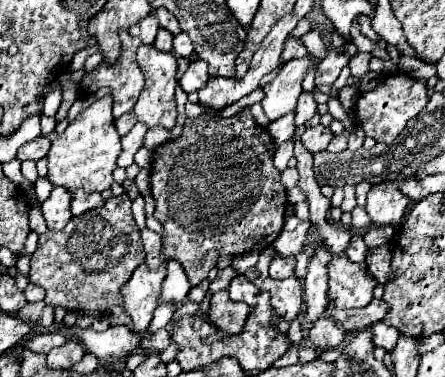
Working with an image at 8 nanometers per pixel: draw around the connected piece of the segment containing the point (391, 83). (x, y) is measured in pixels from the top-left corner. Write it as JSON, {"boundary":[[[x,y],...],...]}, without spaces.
{"boundary":[[[394,73],[394,75],[384,75],[382,83],[374,91],[366,91],[358,95],[356,103],[356,119],[364,133],[368,137],[374,137],[380,143],[392,143],[394,137],[402,133],[406,127],[408,119],[412,119],[416,113],[422,111],[422,107],[428,103],[428,93],[426,93],[426,81],[416,81],[408,75]]]}

